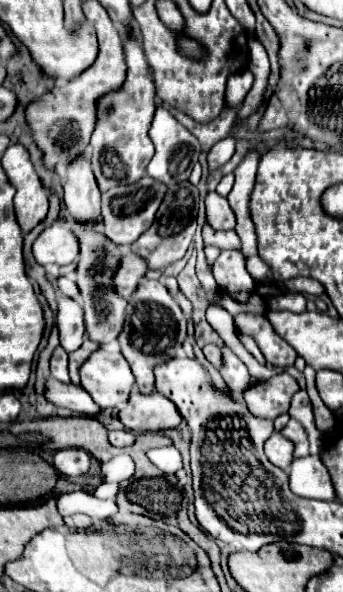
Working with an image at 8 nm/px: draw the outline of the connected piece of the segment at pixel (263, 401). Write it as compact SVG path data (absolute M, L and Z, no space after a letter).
M283 372L268 380L260 381L256 386L250 386L244 392L244 400L254 416L274 420L276 416L288 412L290 400L298 390L300 390L298 382Z

